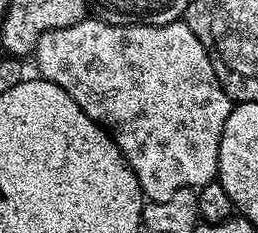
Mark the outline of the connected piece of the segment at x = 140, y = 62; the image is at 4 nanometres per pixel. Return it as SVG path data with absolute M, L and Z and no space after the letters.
M88 20L81 26L70 26L67 30L50 30L40 34L33 55L33 61L39 65L38 73L46 78L48 82L57 84L65 92L69 92L69 96L73 96L73 100L77 100L77 104L85 112L85 116L89 116L94 122L98 122L111 135L112 140L117 144L117 148L125 156L125 160L129 165L131 165L131 171L137 176L146 201L160 202L161 200L169 200L169 196L173 196L173 192L181 192L181 188L198 188L216 181L219 173L221 132L225 128L225 120L229 120L229 112L231 111L233 101L222 90L217 76L214 75L210 57L202 46L201 41L197 40L197 36L193 36L193 32L187 26L186 21L180 20L170 22L164 26L156 26L153 32L143 32L147 34L114 34L111 31L114 29L111 28L99 30L100 23L96 22Z

